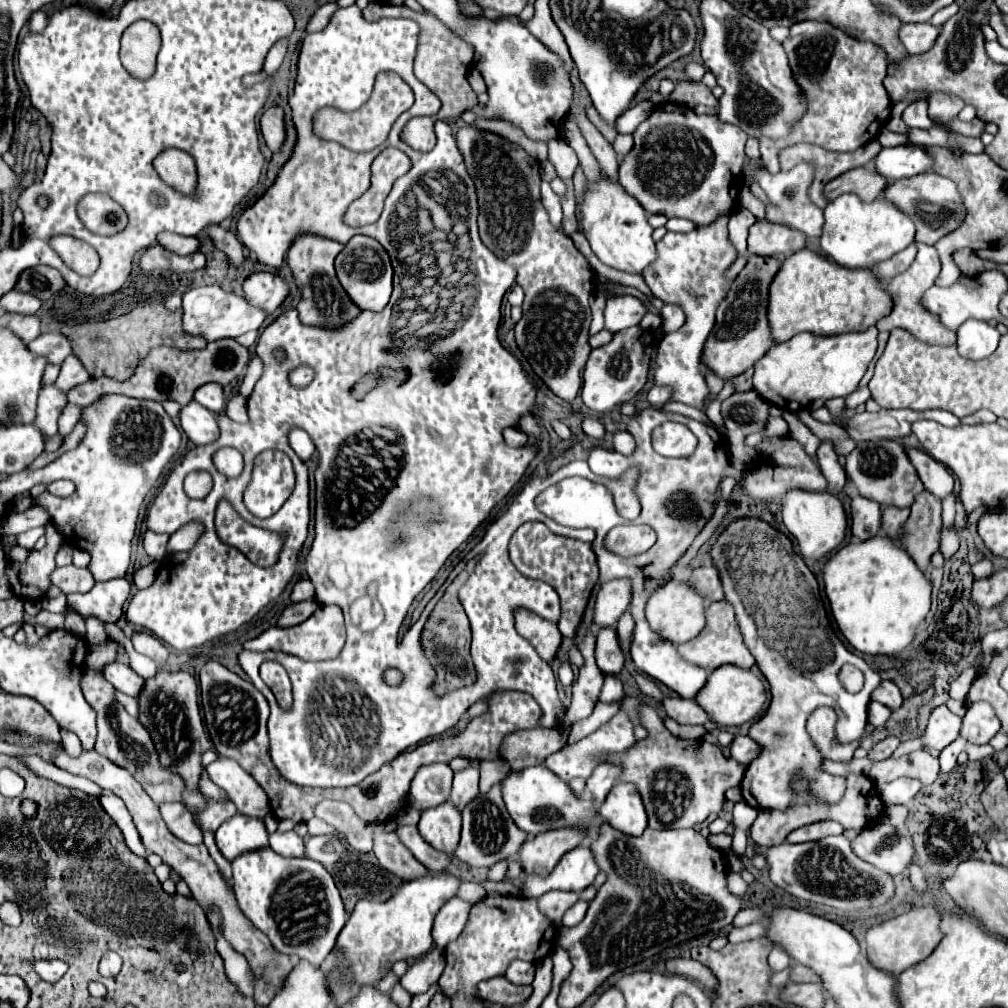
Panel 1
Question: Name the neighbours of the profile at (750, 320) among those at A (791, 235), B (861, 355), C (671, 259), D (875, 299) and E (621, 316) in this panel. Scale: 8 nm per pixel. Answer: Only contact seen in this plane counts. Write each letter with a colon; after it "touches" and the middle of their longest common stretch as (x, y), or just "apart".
A: touches (761, 255)
B: touches (764, 354)
C: touches (713, 326)
D: touches (769, 302)
E: apart

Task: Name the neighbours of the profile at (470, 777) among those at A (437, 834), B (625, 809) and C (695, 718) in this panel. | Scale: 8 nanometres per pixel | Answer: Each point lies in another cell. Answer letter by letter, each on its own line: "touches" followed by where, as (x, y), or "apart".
A: touches (455, 804)
B: apart
C: apart

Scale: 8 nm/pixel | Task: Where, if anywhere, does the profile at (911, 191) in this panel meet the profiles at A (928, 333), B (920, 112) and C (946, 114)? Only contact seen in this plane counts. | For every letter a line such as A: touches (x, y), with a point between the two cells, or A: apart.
A: touches (925, 244)
B: apart
C: apart

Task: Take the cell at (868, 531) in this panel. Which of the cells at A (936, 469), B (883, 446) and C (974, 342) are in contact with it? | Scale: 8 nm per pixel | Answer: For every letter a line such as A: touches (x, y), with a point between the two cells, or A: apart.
A: apart
B: touches (869, 499)
C: apart

